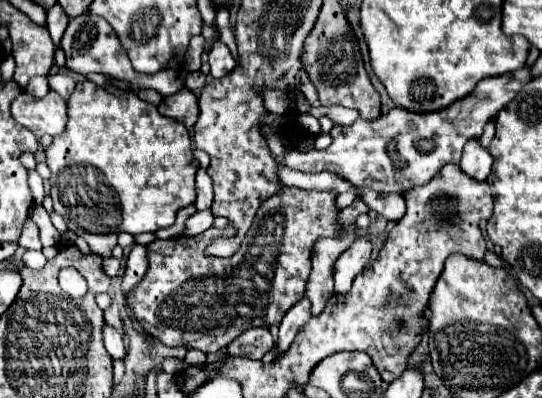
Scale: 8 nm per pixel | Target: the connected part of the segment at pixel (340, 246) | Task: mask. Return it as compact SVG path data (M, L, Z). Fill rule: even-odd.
M351 224L345 230L343 238L321 238L315 244L313 252L313 270L311 278L306 285L306 296L311 302L311 313L313 317L318 316L325 308L325 302L334 294L333 271L335 258L347 250L357 236L357 226Z

